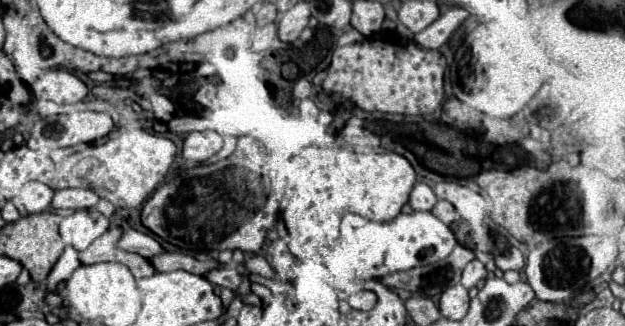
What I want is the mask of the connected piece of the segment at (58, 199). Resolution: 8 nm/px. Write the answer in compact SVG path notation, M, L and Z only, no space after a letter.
M60 189L54 195L52 207L56 209L90 209L96 207L98 195L90 189Z

